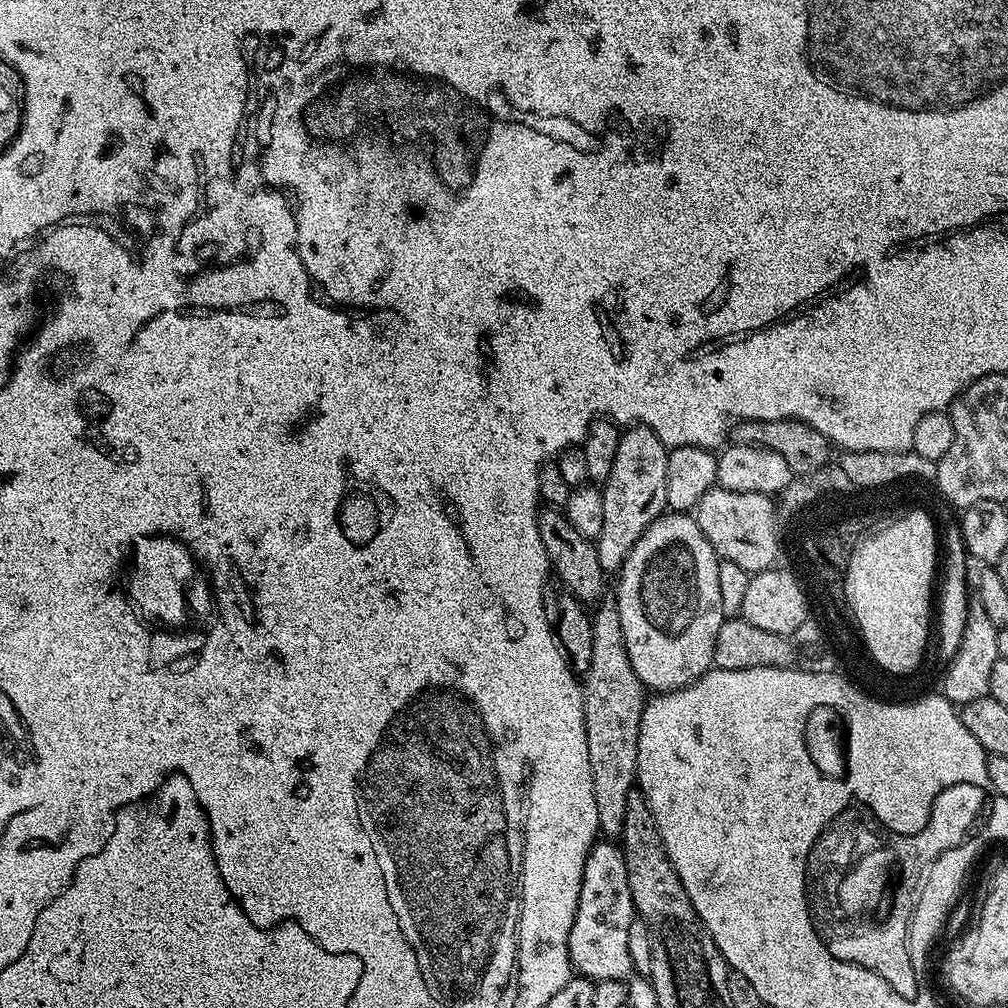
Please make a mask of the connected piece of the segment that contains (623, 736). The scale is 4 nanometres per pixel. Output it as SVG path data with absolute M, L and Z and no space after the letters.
M601 599L595 611L591 613L594 651L590 654L590 670L582 678L586 746L590 750L590 774L594 808L598 810L599 835L618 838L622 834L622 822L626 822L626 798L637 783L638 738L646 689L638 674L634 674L634 666L630 666L630 654L626 654L626 638L622 634L622 618L616 609L615 599Z

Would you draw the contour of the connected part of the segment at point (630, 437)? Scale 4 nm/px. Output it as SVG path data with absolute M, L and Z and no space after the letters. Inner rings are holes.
M645 424L629 427L618 442L618 455L614 458L614 470L603 485L602 491L602 530L594 543L598 550L598 562L605 574L619 573L626 562L634 542L659 516L665 515L668 508L666 498L666 470L668 469L669 449Z

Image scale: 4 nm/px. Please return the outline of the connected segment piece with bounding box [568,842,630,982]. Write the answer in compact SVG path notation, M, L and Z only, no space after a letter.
M616 842L593 844L592 850L586 858L578 898L578 910L574 914L574 926L570 926L570 938L568 939L568 953L572 959L572 967L581 977L596 982L602 976L602 972L600 972L600 935L603 934L604 928L600 925L600 900L623 902L629 895L630 886L626 878L623 847Z

